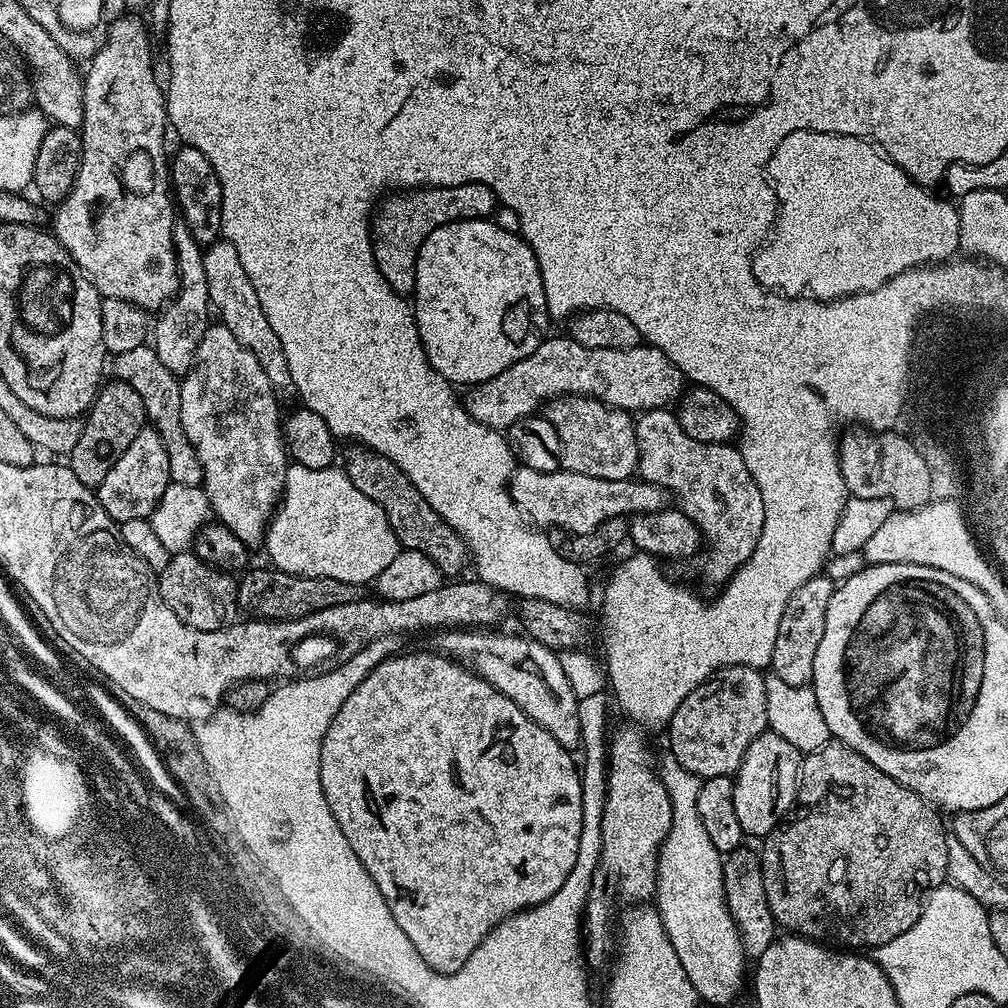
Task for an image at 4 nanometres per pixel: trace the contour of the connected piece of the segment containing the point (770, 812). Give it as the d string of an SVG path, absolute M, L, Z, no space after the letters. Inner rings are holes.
M766 730L750 746L740 763L740 771L734 779L734 810L738 813L738 822L742 826L745 837L763 838L769 836L785 819L788 807L791 809L798 800L800 787L800 765L802 753L786 738Z

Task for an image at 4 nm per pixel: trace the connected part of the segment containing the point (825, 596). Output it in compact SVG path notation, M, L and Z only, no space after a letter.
M827 574L810 578L786 602L786 610L782 610L782 622L778 622L778 638L774 641L774 654L770 665L771 675L782 678L789 686L808 686L814 674L814 654L818 654L818 642L822 642L822 634L826 630L826 606L830 606L830 598L836 593L837 585Z

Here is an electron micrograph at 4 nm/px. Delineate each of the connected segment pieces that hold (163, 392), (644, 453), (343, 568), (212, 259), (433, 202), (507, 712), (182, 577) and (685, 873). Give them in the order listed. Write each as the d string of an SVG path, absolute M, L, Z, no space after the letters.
M143 344L135 350L126 350L126 354L118 354L110 364L110 372L115 379L126 382L138 390L138 396L144 403L144 415L150 421L151 427L158 430L164 439L164 445L170 458L170 474L172 480L185 483L186 486L196 486L203 481L204 470L196 448L189 442L182 426L182 398L180 397L181 381L177 373L166 370L162 366L162 358L158 358L155 347Z
M655 408L649 412L639 413L635 417L636 437L640 446L639 479L647 484L656 484L669 494L674 494L680 499L679 507L685 515L698 521L706 547L702 556L706 559L700 564L700 572L715 586L723 586L732 579L732 575L739 570L754 554L758 546L758 538L762 534L762 522L764 521L764 507L762 506L762 494L746 468L746 462L742 458L739 447L731 443L707 444L698 442L686 434L686 430L680 425L677 413L668 408Z
M291 463L284 479L280 507L273 513L265 532L264 547L271 565L280 572L310 578L331 578L334 581L363 586L394 562L402 550L397 536L389 526L385 511L373 499L366 498L350 481L347 471L340 466L313 470L298 463Z
M223 238L215 244L204 248L204 265L206 266L206 282L210 286L212 308L218 315L219 323L224 324L244 346L258 358L262 370L266 370L266 378L270 378L272 387L277 393L284 394L292 388L290 370L286 366L286 354L282 350L282 342L278 334L274 334L274 326L266 322L266 314L262 310L262 302L258 302L258 293L254 290L254 282L250 282L250 274L246 274L246 266L242 266L242 258L238 258L238 250L230 241Z
M463 184L449 188L417 188L389 195L379 205L370 224L372 249L376 255L376 265L382 270L382 278L390 282L395 292L415 293L416 259L422 242L426 242L428 235L438 226L446 226L459 220L489 219L497 208L498 198L485 184Z
M435 650L427 651L405 651L403 654L389 656L360 683L358 690L354 690L354 694L350 694L350 698L346 698L346 702L342 702L342 710L338 710L338 714L334 714L334 722L330 722L330 730L326 730L326 738L322 742L320 781L322 782L322 794L334 814L342 834L346 834L346 842L350 842L350 850L354 850L354 854L358 854L358 858L370 874L370 878L374 878L382 898L388 903L388 909L394 922L402 928L402 934L406 934L406 938L410 938L414 950L418 950L418 954L426 962L426 966L430 966L435 972L449 973L457 972L463 966L466 958L470 958L470 954L474 954L476 947L492 933L493 928L497 928L509 916L523 912L525 908L533 908L535 904L546 902L546 898L553 896L562 886L562 882L566 882L570 870L574 870L574 858L578 858L578 840L582 838L582 786L580 785L580 768L577 761L576 764L572 761L573 753L562 747L549 732L542 730L542 726L534 723L517 704L510 702L510 698L506 698L506 694L497 690L489 680L482 679L473 669L451 660L449 656L441 656Z
M192 550L169 555L168 565L159 569L158 583L162 598L183 624L189 624L203 632L222 632L237 623L238 605L236 603L237 581L219 568L200 560Z
M672 755L658 764L662 786L670 794L672 821L660 848L660 865L656 871L654 906L660 912L666 934L686 970L701 1001L728 1004L744 984L744 941L724 897L724 862L722 853L710 842L698 818L698 790L701 777L695 776Z

